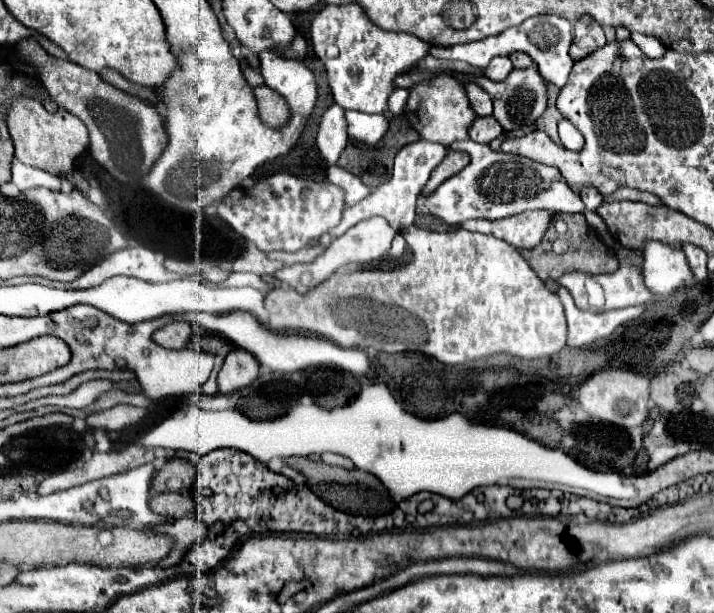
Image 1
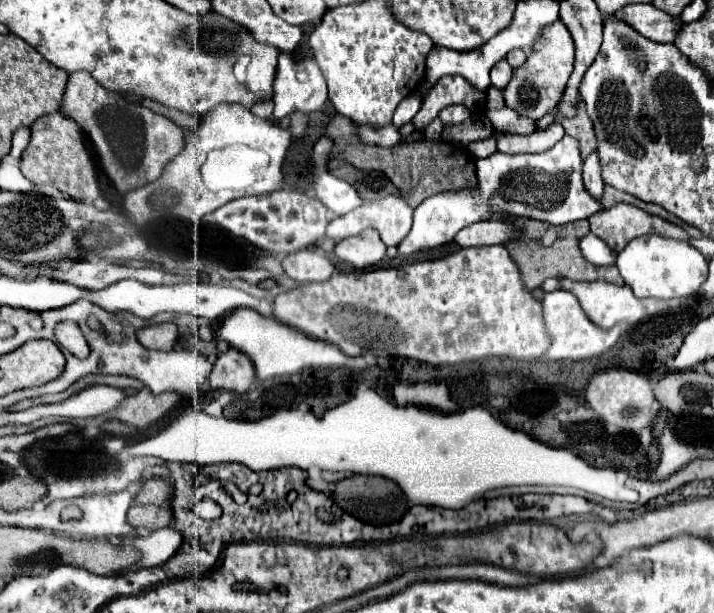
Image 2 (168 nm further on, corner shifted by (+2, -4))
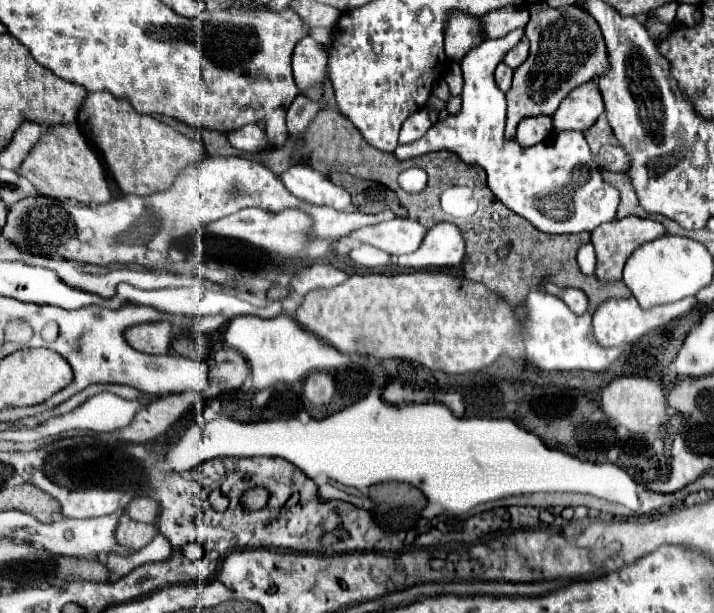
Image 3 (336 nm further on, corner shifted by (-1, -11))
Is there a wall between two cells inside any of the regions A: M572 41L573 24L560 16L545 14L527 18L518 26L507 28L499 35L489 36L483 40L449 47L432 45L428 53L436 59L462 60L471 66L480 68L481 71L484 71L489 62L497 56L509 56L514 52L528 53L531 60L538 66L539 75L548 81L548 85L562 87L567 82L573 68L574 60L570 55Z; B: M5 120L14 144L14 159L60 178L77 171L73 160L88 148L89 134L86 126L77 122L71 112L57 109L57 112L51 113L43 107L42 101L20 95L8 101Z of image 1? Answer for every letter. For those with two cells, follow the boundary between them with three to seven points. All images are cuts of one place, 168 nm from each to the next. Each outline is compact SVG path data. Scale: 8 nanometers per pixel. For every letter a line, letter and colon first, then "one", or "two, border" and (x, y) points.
A: one
B: one

